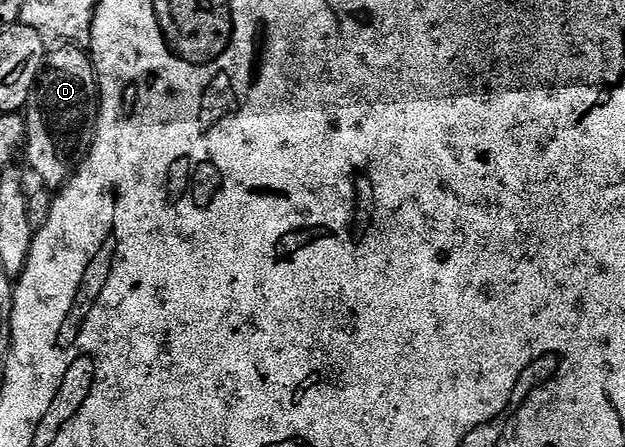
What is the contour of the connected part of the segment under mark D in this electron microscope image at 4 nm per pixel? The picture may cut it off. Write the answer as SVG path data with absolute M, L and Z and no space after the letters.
M55 46L47 53L39 83L25 109L27 147L25 160L48 189L58 190L74 176L91 152L99 121L99 79L95 63L79 46Z

